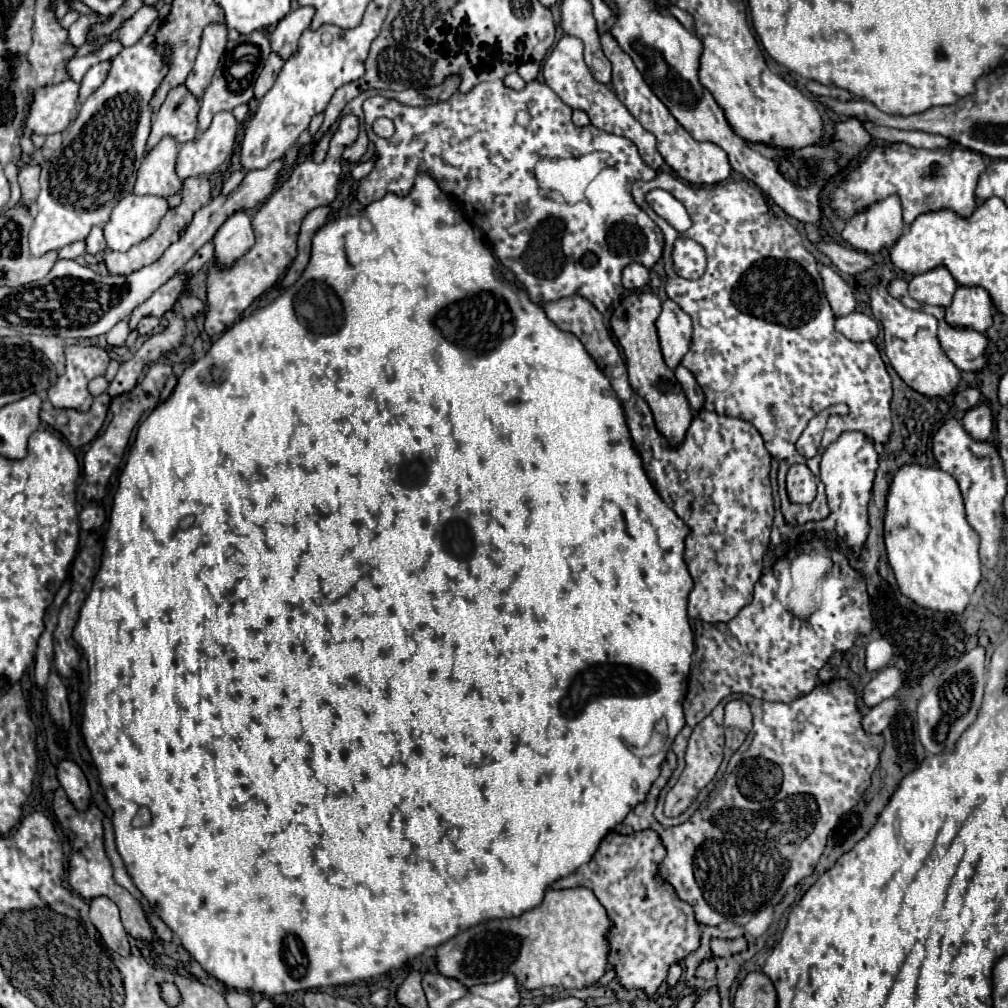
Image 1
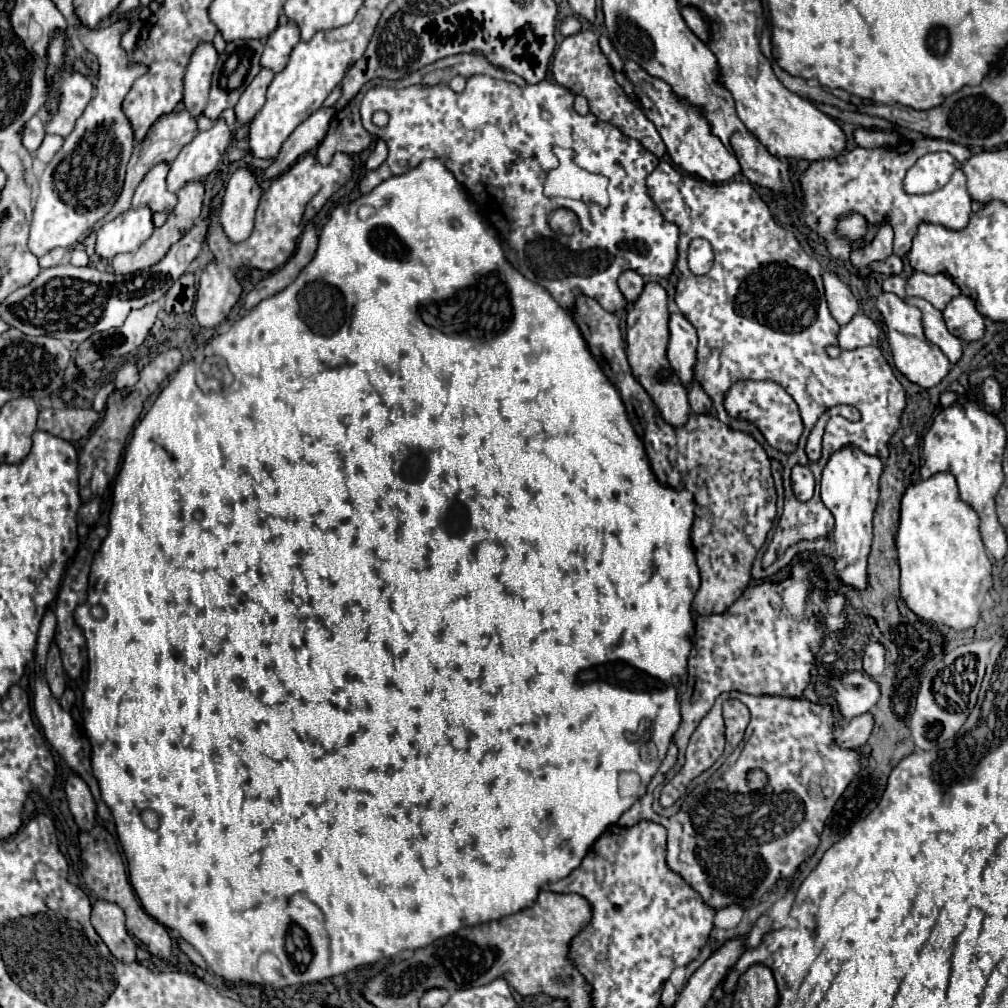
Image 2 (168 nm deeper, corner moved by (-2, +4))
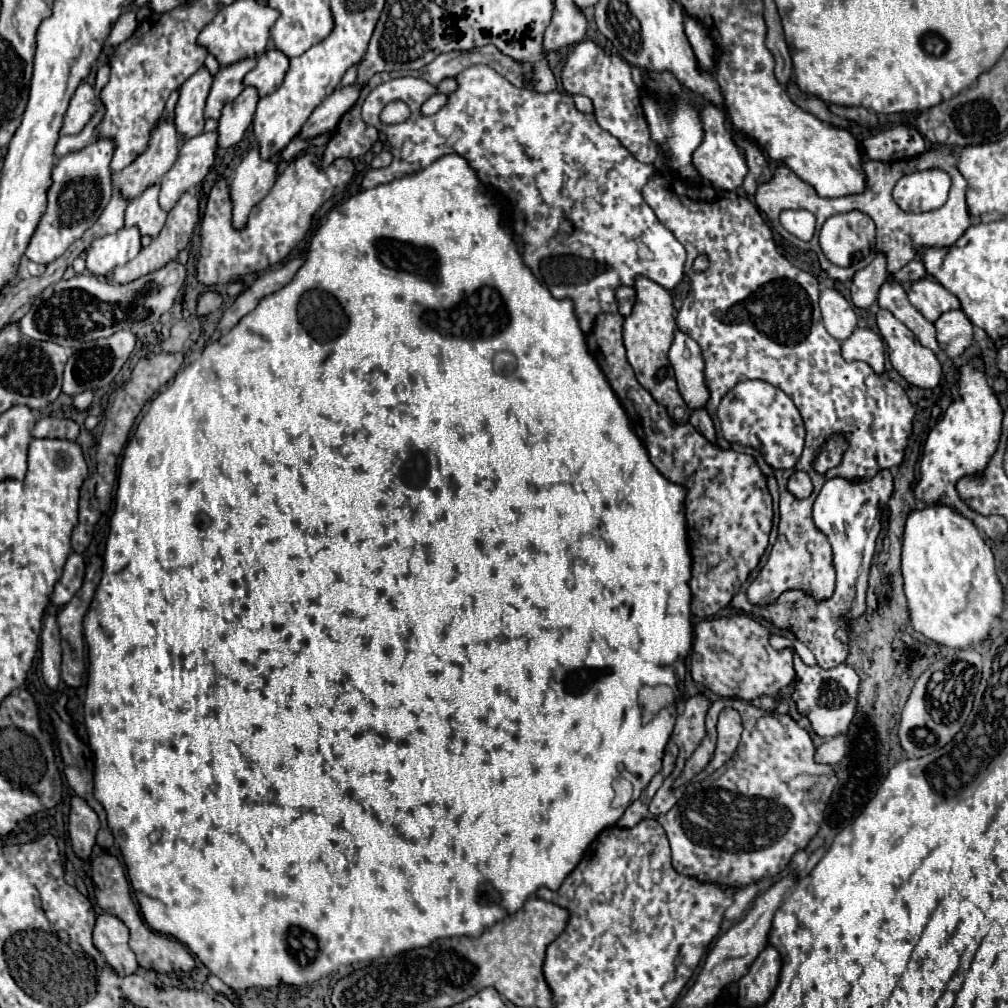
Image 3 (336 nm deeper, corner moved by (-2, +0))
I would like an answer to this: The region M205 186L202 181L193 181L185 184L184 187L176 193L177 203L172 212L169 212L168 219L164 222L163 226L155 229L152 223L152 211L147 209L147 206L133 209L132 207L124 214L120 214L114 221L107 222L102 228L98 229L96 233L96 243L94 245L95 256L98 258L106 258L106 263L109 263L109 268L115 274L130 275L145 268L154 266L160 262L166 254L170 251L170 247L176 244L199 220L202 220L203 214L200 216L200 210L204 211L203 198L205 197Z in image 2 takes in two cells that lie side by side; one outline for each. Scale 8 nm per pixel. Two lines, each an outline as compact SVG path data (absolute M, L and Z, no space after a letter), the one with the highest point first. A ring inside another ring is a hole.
M193 181L185 184L184 187L176 193L177 203L172 212L169 212L168 219L164 222L163 226L154 230L150 238L143 242L136 252L120 253L109 262L109 268L115 274L130 275L145 268L154 266L160 262L166 254L170 251L170 247L176 244L199 220L202 220L203 214L200 216L200 210L204 211L203 198L205 197L205 186L202 181Z
M147 206L131 207L114 221L104 224L96 233L96 258L106 258L109 263L117 254L136 252L155 230L152 215Z

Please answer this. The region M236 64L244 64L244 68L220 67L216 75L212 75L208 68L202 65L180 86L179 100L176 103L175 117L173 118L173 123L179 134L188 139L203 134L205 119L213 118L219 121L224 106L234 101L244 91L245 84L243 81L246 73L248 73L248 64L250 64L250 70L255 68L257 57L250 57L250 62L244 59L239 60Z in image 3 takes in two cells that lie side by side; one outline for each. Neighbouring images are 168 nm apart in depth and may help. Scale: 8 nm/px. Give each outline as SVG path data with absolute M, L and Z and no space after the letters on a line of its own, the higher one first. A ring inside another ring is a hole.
M250 57L250 62L239 60L236 64L244 64L244 68L220 67L216 75L213 75L213 84L204 111L205 119L213 118L219 121L224 106L234 101L244 91L243 81L248 73L248 64L250 70L255 68L257 57Z
M202 65L179 88L173 123L177 132L188 139L205 130L204 111L212 84L212 73Z

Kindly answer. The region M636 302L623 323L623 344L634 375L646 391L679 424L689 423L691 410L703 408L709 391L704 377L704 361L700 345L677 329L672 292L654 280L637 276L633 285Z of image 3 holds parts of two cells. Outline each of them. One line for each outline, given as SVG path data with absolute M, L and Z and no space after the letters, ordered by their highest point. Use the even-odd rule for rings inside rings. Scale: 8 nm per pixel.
M637 276L633 287L636 290L636 302L632 313L625 317L623 323L623 344L627 360L634 370L638 383L649 392L653 400L665 408L668 416L677 425L687 424L691 411L678 390L674 369L668 359L675 329L677 329L672 292L644 276Z
M675 329L668 359L674 369L678 390L690 411L705 407L709 391L700 345L688 334Z

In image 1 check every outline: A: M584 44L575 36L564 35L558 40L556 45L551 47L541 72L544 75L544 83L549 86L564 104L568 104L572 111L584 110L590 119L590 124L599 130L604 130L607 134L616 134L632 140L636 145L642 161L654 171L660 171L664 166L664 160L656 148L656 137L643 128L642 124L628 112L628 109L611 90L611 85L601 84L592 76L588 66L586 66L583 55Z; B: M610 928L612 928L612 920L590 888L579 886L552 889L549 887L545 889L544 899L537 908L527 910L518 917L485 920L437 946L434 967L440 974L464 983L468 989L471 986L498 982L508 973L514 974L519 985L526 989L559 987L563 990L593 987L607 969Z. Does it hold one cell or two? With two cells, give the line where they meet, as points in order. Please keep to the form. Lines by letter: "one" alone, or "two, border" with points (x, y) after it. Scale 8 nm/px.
A: one
B: one

